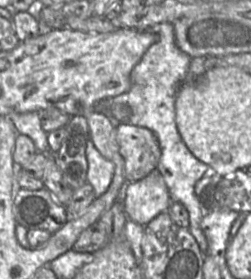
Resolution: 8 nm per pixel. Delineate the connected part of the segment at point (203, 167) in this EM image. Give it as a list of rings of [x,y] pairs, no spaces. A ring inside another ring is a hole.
[[[159,23],[149,28],[142,30],[150,33],[154,33],[158,36],[157,42],[151,45],[145,54],[142,56],[141,60],[134,66],[131,71],[130,80],[131,87],[130,89],[118,96],[111,97],[109,99],[111,102],[126,104],[131,110],[132,114],[129,119],[129,123],[138,127],[145,127],[150,129],[158,139],[160,148],[161,148],[161,158],[158,163],[157,169],[167,184],[171,201],[177,201],[182,203],[188,211],[189,214],[189,231],[196,239],[200,250],[203,254],[207,254],[208,251],[208,241],[207,238],[201,229],[201,221],[206,212],[206,205],[202,202],[200,197],[198,197],[194,191],[195,184],[200,180],[204,174],[210,173],[210,167],[197,159],[187,148],[183,142],[175,121],[175,100],[178,90],[181,84],[186,81],[187,72],[190,66],[191,57],[180,50],[175,42],[175,34],[173,23]]]

